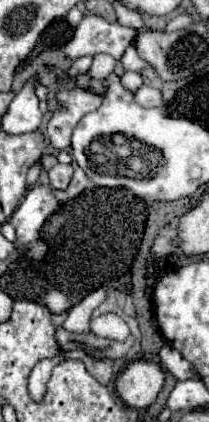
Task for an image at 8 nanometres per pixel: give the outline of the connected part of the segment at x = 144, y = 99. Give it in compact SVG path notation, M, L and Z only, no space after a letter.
M144 84L142 88L138 88L138 90L134 92L134 98L136 98L136 102L138 102L140 106L144 106L144 108L162 106L162 94L160 94L158 90L154 90L152 86L148 86L148 84Z

